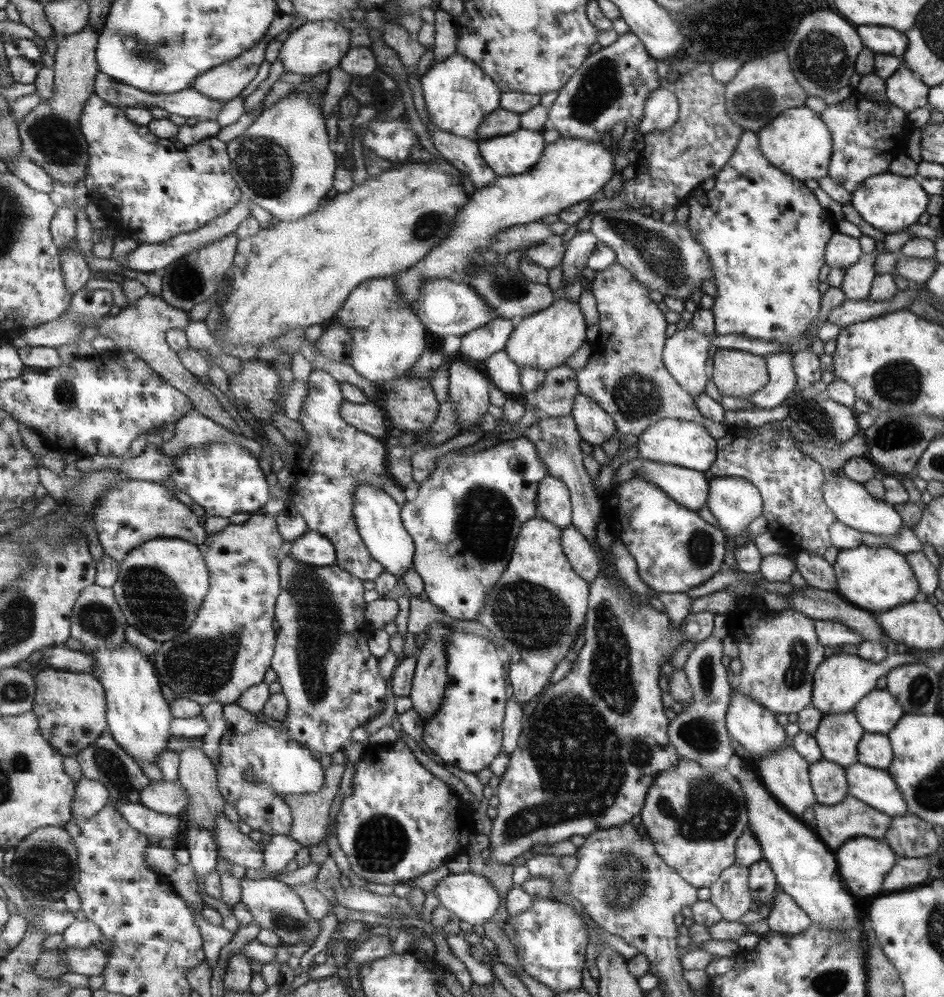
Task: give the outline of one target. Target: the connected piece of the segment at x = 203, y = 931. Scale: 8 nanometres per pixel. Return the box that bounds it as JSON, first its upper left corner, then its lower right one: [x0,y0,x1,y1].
[193,912,234,972]

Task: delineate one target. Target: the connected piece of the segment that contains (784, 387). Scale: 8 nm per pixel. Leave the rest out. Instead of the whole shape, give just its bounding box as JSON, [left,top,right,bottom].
[748,350,797,410]

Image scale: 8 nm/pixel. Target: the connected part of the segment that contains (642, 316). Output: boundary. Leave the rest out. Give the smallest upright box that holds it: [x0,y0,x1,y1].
[575,263,728,440]

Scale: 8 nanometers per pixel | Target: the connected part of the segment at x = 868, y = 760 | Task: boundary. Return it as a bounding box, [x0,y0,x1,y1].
[858,734,893,770]

